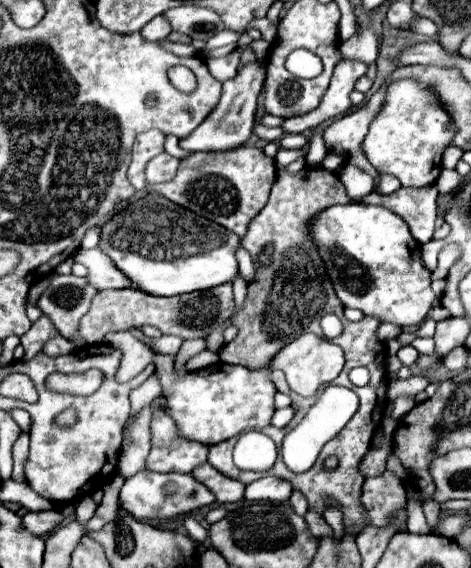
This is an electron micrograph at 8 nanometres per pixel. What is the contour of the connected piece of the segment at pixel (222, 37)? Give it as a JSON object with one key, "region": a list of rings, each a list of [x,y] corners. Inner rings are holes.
{"region":[[[222,30],[222,32],[218,32],[218,34],[214,34],[214,36],[208,40],[208,44],[206,44],[206,48],[202,50],[202,54],[204,54],[206,50],[210,50],[210,48],[218,48],[218,46],[226,46],[226,44],[236,44],[242,34],[244,34],[244,32],[232,32],[232,30]]]}

